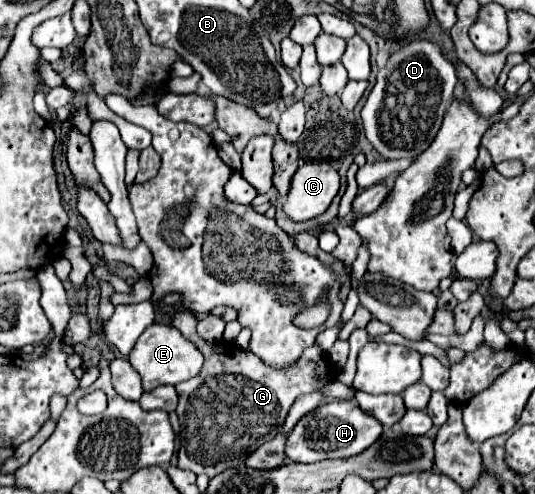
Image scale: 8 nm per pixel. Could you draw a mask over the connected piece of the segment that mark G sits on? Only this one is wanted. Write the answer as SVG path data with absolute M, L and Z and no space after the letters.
M155 305L155 309L163 313L165 319L169 319L169 323L191 339L205 355L201 373L175 385L179 393L177 417L181 423L177 465L193 471L195 475L205 473L215 477L229 467L241 465L249 453L277 435L277 429L281 429L289 407L299 395L317 391L333 379L333 367L327 359L327 353L323 353L317 345L305 349L297 363L291 363L285 369L273 369L267 363L261 363L257 355L239 349L235 343L211 343L199 337L195 329L197 317L191 311L169 315L159 305Z

